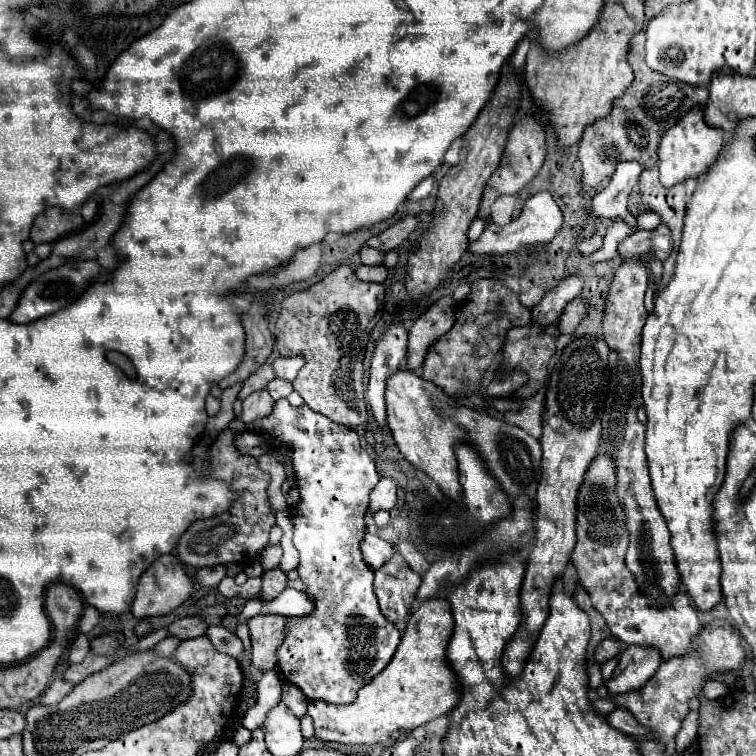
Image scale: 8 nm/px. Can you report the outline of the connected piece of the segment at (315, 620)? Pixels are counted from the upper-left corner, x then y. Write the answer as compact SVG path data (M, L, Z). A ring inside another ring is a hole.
M280 399L274 405L274 411L264 417L260 429L268 433L272 439L280 443L290 443L292 449L292 465L296 471L296 481L300 489L300 503L292 507L292 521L294 521L294 545L300 551L300 567L296 569L300 579L308 585L306 595L314 601L316 611L306 619L292 617L288 621L288 635L278 649L278 667L286 681L300 687L300 691L310 701L326 701L332 705L348 705L356 699L356 693L362 685L366 685L376 673L380 673L396 653L400 643L398 629L394 623L386 621L380 613L372 581L374 571L362 559L360 541L364 539L364 515L368 511L368 495L370 489L376 487L380 475L372 457L362 449L360 437L354 429L342 427L332 419L312 411L308 405L292 407L288 399Z

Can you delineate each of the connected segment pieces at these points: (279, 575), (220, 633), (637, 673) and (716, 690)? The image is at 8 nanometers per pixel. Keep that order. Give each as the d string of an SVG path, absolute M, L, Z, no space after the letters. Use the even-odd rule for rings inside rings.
M270 569L262 575L262 593L264 599L274 599L276 595L280 595L286 589L286 573L280 569Z
M210 627L208 629L208 637L214 641L212 645L216 647L216 649L220 649L220 653L226 653L226 655L232 655L234 659L242 659L242 655L244 655L244 647L242 647L242 641L234 635L234 633L230 633L228 629L224 629L224 627Z
M630 645L620 655L618 667L614 675L606 681L606 687L612 695L640 689L656 673L660 663L662 663L660 651L644 645Z
M706 683L706 685L704 685L704 697L706 697L708 701L720 699L724 693L726 693L726 685L722 685L722 683Z

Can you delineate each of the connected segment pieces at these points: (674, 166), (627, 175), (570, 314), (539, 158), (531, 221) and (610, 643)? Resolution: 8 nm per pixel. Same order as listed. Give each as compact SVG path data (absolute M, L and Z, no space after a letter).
M690 109L684 117L680 117L680 121L676 125L672 125L672 129L668 129L658 145L658 169L660 169L660 181L666 187L672 187L676 183L682 183L690 177L698 177L702 175L718 157L720 149L724 145L724 131L710 127L704 123L702 117L702 109Z
M620 163L616 165L616 173L612 175L606 189L592 197L592 213L606 219L624 219L628 217L628 195L632 187L638 183L640 173L644 171L642 165L634 163Z
M582 295L574 297L572 303L566 305L566 309L564 309L562 317L560 317L560 331L562 331L562 333L574 331L574 329L580 325L580 321L582 321L582 317L584 317L586 313L588 313L588 305L586 305L584 297L582 297Z
M522 115L518 117L516 125L512 127L508 135L508 145L504 149L504 157L500 161L500 167L494 171L494 175L488 179L484 195L482 195L482 205L480 205L480 217L486 219L490 213L490 205L498 199L498 195L514 195L520 189L524 189L538 169L542 167L546 157L546 131L538 115Z
M540 191L526 201L518 219L510 221L508 225L488 223L484 233L476 241L468 241L468 251L472 255L506 255L506 253L514 253L520 245L548 243L558 233L558 229L562 227L562 221L564 221L562 211L556 205L556 201L552 199L552 195L546 191Z
M604 639L598 645L598 649L596 649L594 661L600 665L600 663L604 663L608 659L614 659L618 653L620 653L620 641L616 641L616 639Z

